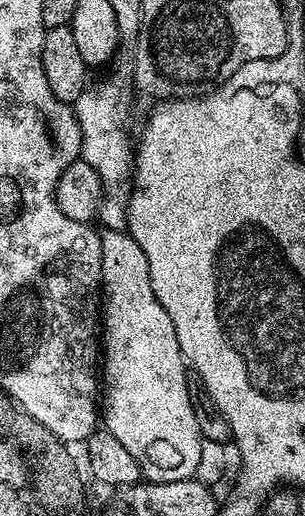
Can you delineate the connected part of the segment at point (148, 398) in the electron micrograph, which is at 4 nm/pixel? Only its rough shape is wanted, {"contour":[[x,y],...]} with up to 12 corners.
{"contour":[[102,230],[103,427],[151,483],[202,443],[185,356],[126,230]]}

